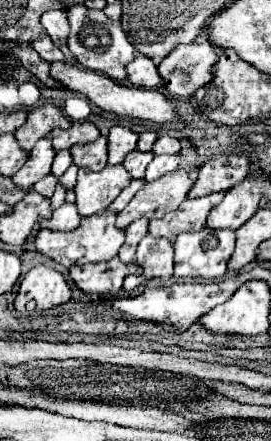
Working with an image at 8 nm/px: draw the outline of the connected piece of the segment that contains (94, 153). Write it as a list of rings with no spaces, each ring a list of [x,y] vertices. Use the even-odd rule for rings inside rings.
[[[99,137],[89,145],[73,145],[71,155],[75,165],[87,167],[91,171],[99,171],[107,165],[107,139]]]

